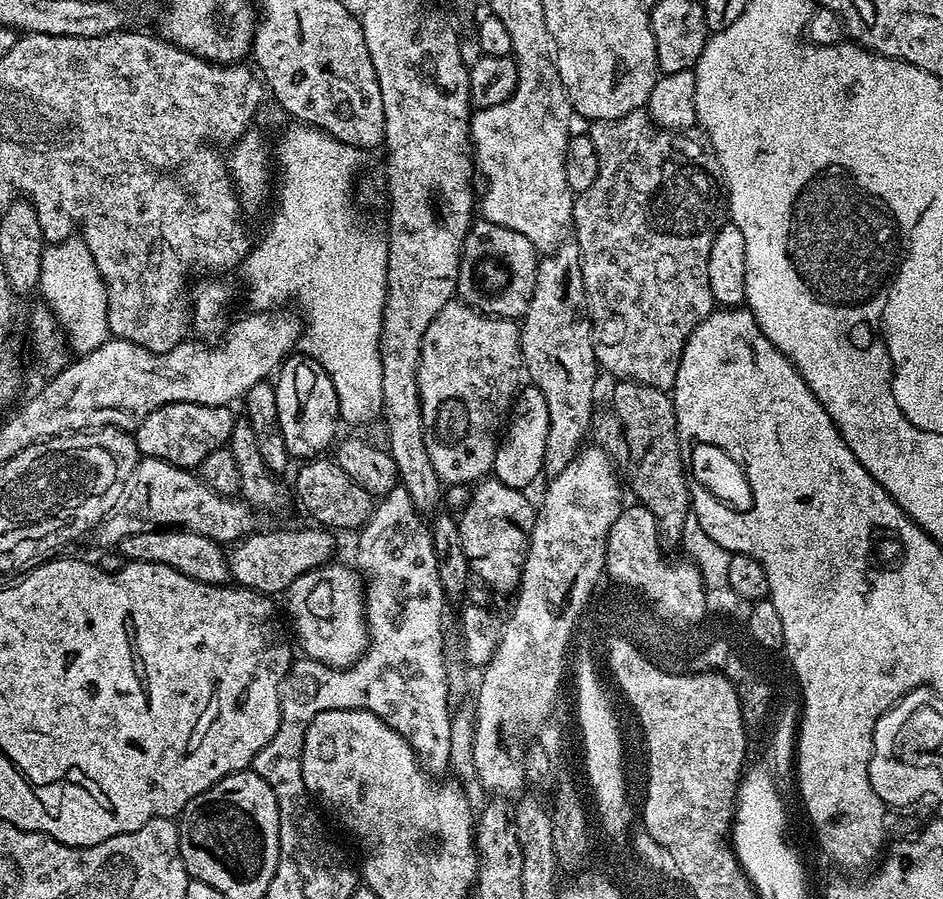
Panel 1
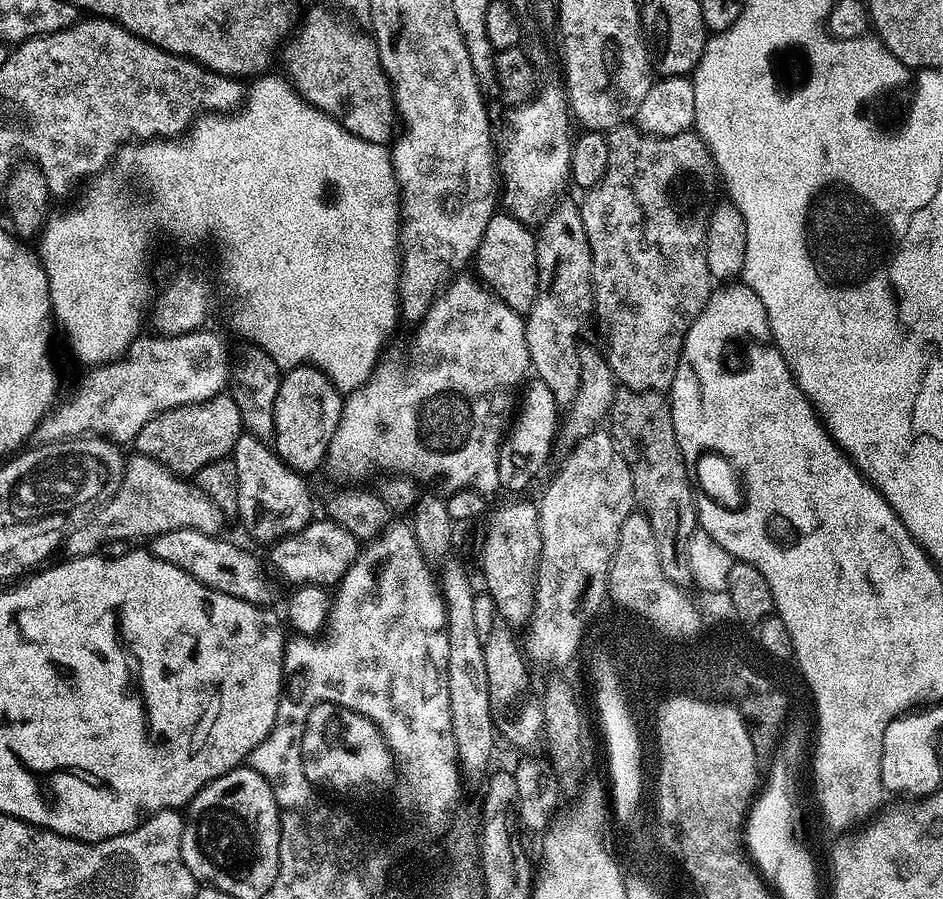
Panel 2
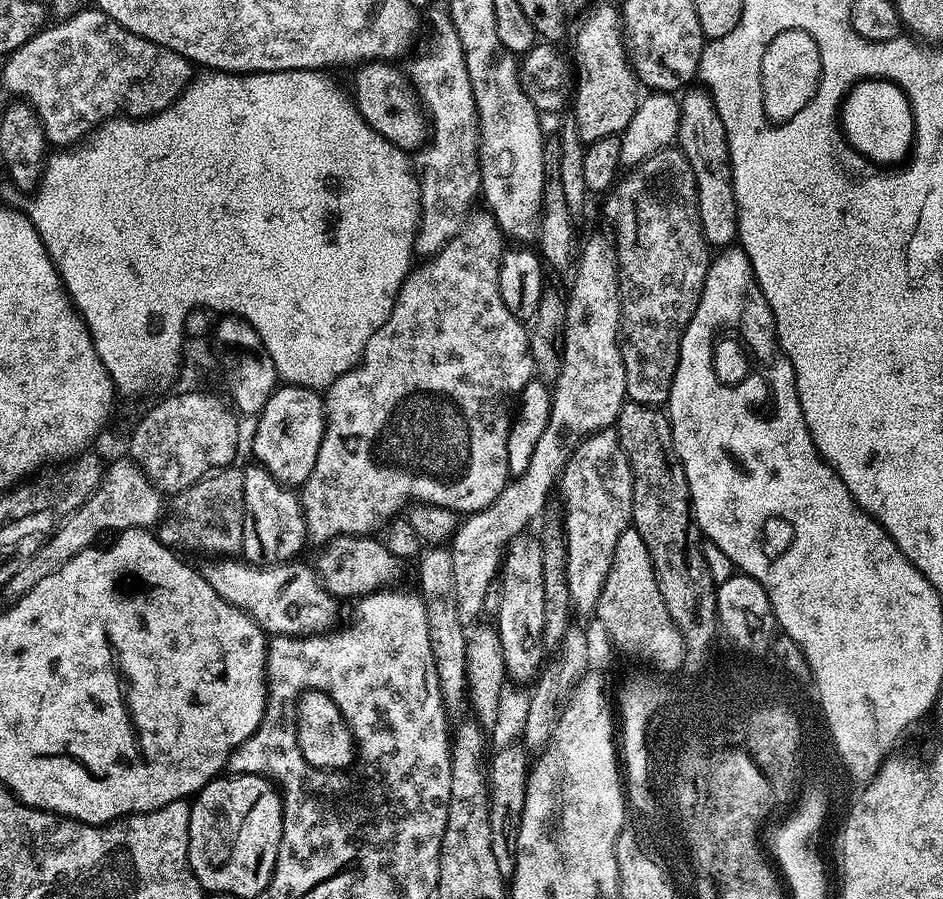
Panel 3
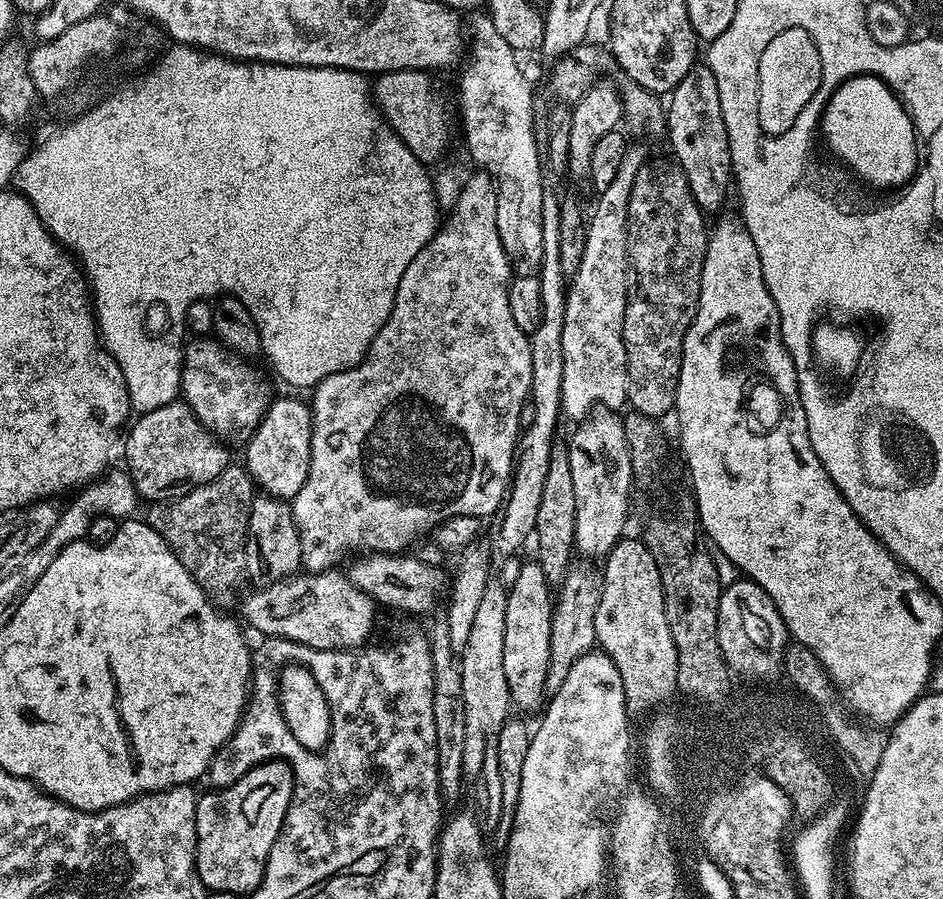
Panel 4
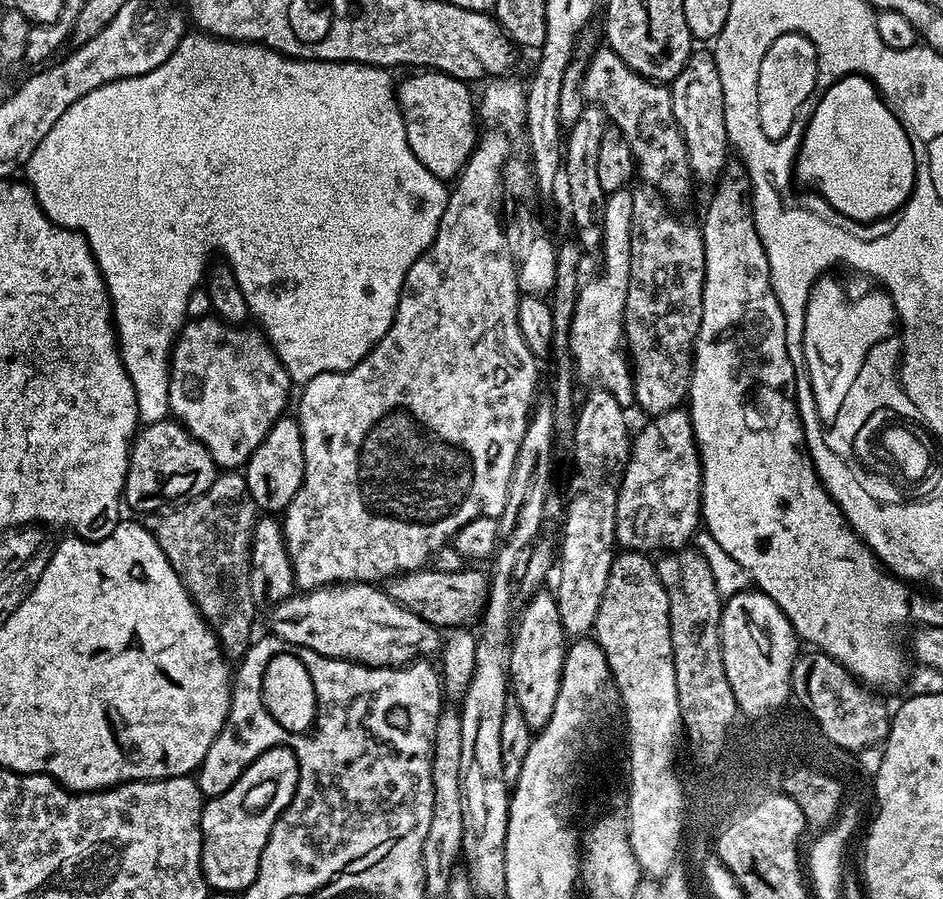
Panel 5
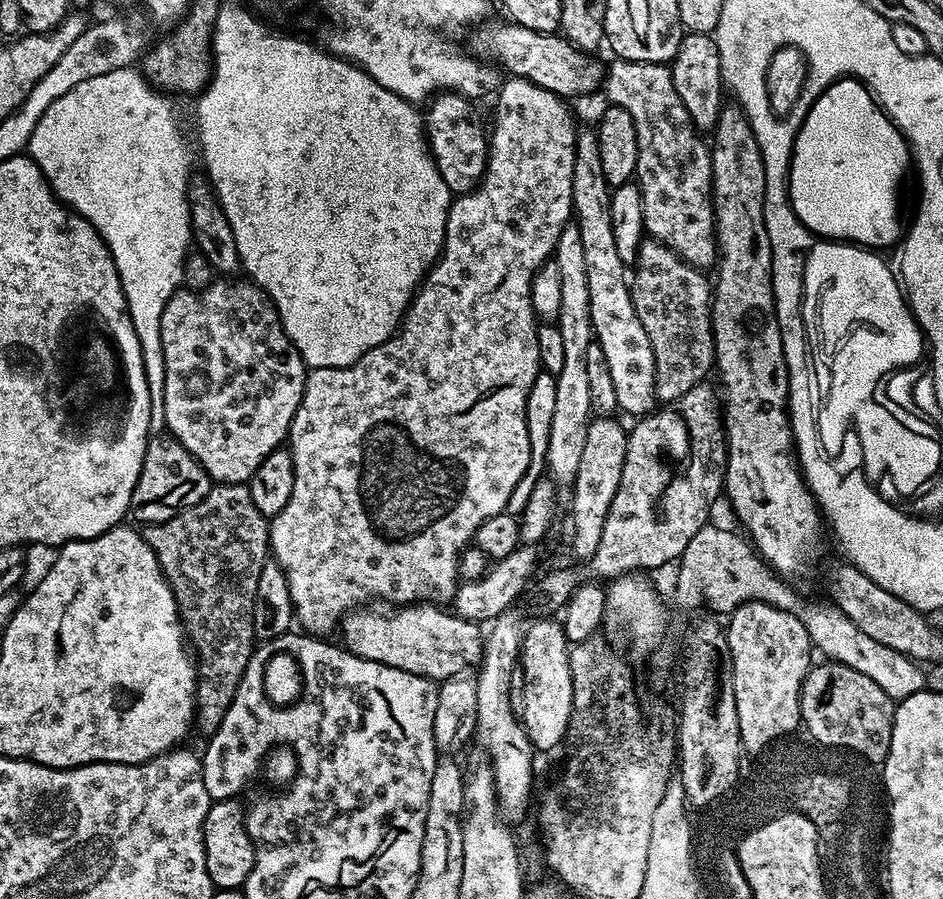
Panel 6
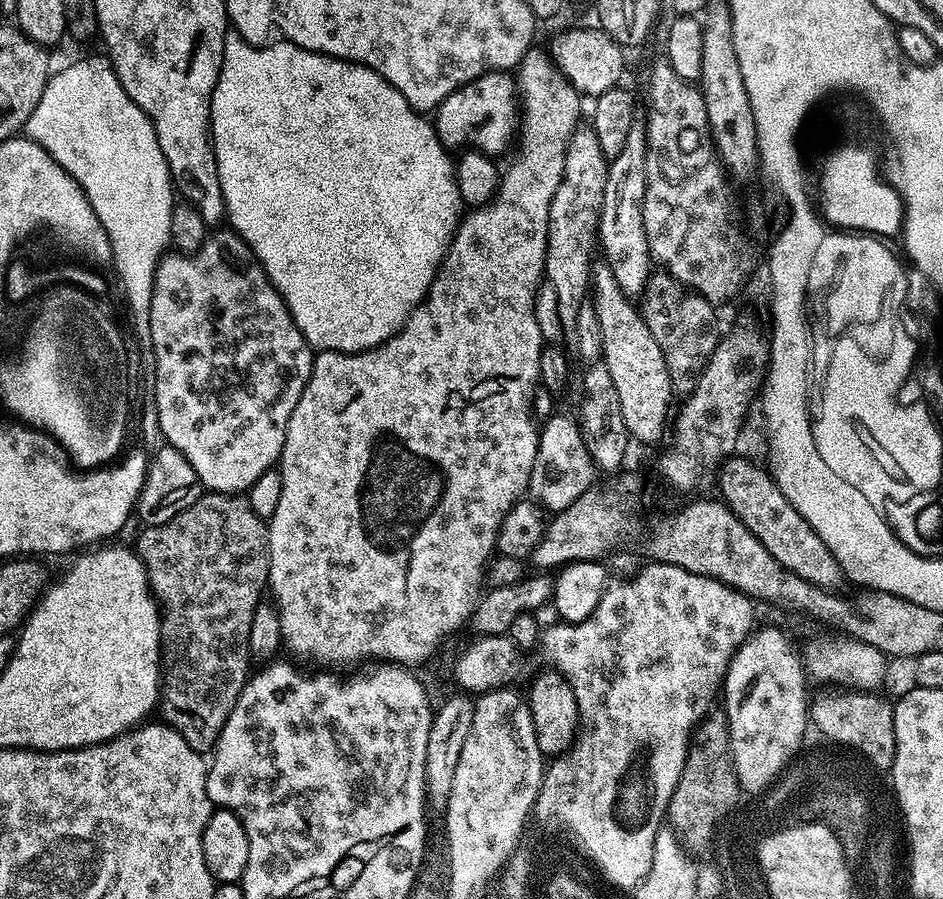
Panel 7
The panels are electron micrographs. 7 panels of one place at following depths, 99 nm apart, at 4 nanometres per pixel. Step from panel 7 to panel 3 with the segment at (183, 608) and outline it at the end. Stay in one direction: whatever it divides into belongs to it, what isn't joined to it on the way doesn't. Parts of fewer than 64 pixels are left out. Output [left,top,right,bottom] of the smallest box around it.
[159,467,244,558]

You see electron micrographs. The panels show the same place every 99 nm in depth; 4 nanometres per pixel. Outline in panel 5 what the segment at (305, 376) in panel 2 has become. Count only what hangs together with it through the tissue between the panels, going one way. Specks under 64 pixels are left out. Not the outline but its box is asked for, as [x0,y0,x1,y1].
[242,418,304,514]

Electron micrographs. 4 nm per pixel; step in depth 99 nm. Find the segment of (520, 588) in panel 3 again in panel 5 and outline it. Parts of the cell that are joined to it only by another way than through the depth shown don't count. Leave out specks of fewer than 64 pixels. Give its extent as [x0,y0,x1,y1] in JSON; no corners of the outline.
[508,590,566,730]

